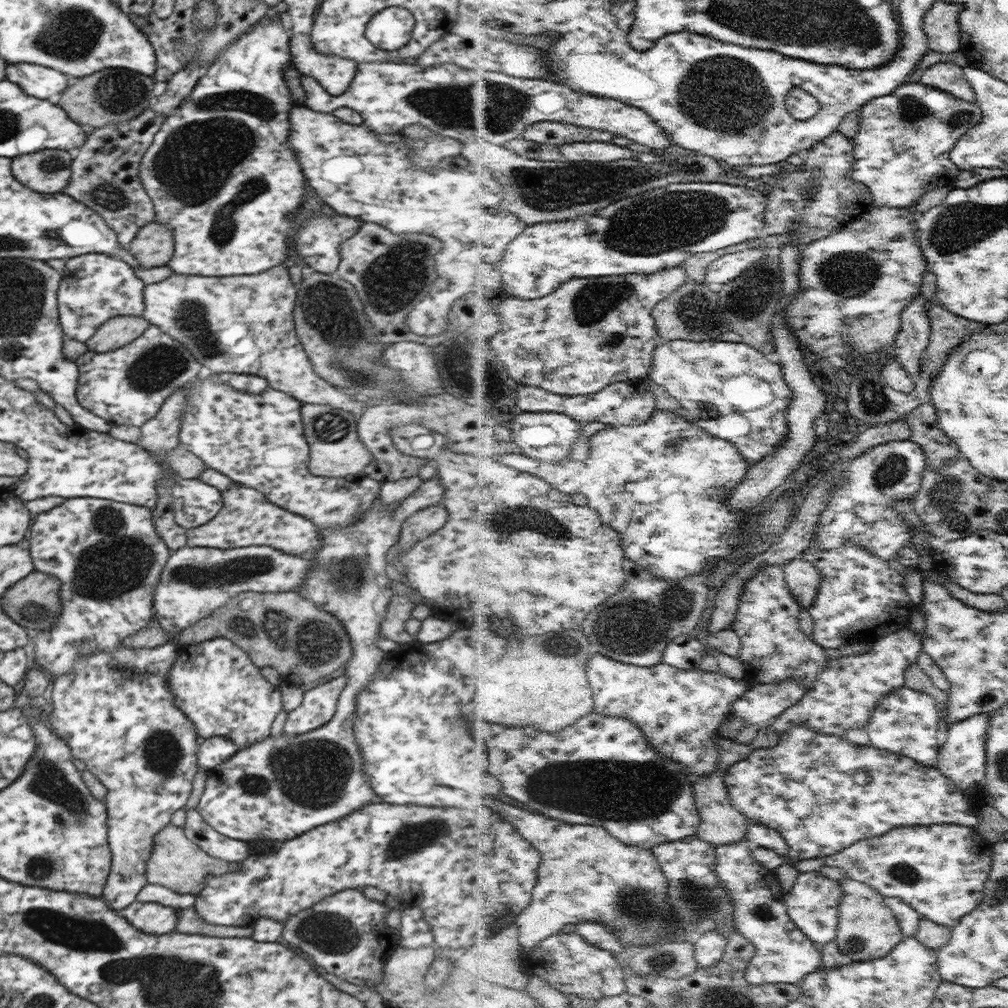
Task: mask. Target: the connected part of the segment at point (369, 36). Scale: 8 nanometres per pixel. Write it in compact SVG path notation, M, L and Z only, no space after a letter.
M388 7L372 15L365 26L365 38L368 45L382 50L399 50L410 40L414 25L410 11Z

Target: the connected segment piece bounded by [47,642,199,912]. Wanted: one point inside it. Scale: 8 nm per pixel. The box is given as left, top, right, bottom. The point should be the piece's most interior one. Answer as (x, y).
(115, 710)

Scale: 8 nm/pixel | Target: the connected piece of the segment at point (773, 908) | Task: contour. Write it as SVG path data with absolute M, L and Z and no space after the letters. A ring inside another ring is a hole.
M741 840L734 844L723 844L717 847L717 873L722 882L729 890L731 898L735 902L735 917L739 931L754 941L757 945L757 955L749 966L749 980L754 984L768 983L792 983L800 985L806 977L823 967L823 951L819 946L800 928L791 917L787 900L778 875L778 871L768 869L754 856L754 844L749 840Z

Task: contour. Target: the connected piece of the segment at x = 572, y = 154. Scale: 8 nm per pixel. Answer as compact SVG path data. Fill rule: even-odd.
M590 142L568 143L562 147L566 160L614 162L625 158L638 158L638 152L615 143Z

